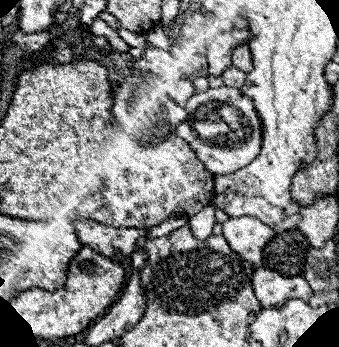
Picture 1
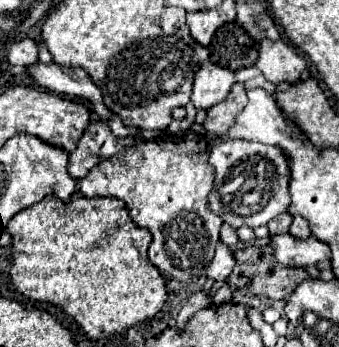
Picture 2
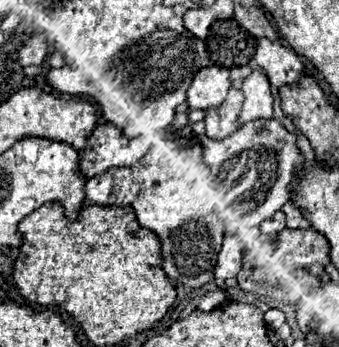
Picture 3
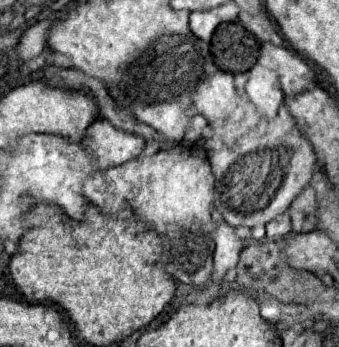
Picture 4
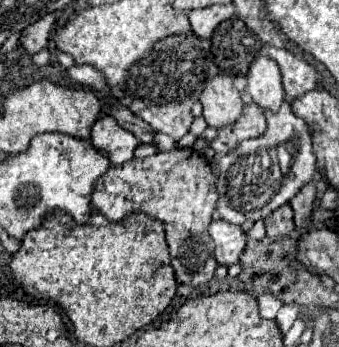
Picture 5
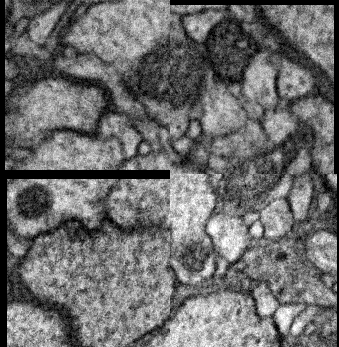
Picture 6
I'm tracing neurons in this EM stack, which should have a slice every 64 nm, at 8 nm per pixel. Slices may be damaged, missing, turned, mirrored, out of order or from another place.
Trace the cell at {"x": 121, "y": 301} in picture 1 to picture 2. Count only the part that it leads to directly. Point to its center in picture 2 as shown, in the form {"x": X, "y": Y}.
{"x": 73, "y": 82}

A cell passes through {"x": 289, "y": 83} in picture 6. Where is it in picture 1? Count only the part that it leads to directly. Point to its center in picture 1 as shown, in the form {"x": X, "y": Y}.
{"x": 321, "y": 219}

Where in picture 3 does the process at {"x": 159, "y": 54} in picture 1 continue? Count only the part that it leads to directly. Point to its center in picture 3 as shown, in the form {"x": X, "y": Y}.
{"x": 229, "y": 262}

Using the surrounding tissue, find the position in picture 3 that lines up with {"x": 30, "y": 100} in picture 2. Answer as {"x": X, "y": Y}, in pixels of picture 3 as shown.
{"x": 34, "y": 104}

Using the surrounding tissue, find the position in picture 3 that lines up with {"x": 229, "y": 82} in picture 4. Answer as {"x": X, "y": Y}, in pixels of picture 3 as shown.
{"x": 225, "y": 78}

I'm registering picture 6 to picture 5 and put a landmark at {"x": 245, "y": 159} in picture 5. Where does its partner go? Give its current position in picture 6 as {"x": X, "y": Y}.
{"x": 240, "y": 163}

